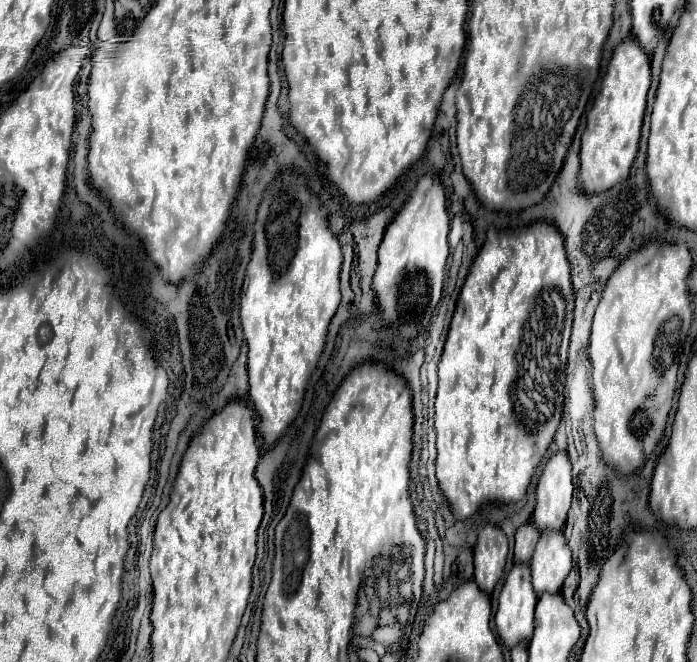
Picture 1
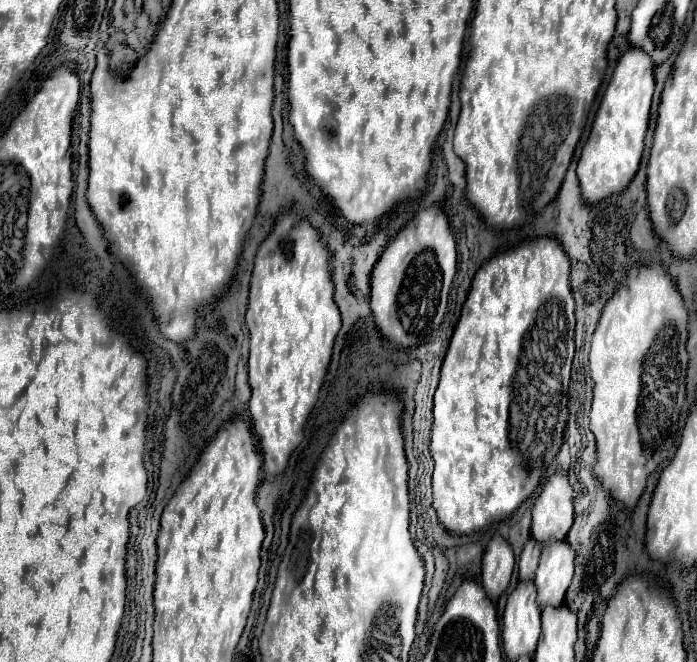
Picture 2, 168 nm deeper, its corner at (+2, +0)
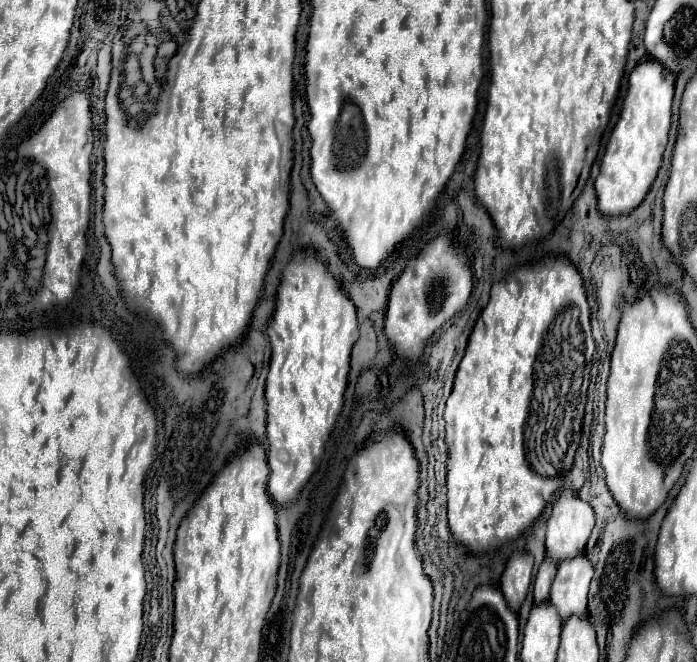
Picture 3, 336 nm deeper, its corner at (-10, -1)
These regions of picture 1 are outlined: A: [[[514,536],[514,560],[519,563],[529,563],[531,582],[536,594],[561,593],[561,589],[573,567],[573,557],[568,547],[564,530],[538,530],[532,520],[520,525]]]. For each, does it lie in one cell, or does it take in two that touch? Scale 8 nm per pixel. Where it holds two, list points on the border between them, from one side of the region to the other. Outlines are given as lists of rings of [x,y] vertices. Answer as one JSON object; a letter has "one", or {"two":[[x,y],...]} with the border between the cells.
{"A":{"two":[[541,531],[528,560],[529,562]]}}

